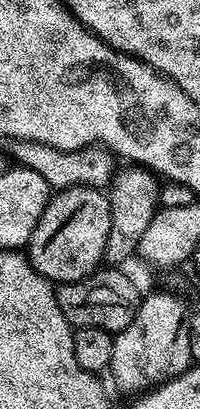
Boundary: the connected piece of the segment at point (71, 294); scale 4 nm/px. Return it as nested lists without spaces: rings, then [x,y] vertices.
[[[102,267],[89,273],[79,281],[63,281],[57,286],[58,302],[64,319],[70,326],[83,329],[96,327],[109,333],[119,333],[132,319],[138,310],[140,292],[128,274],[118,267]]]

